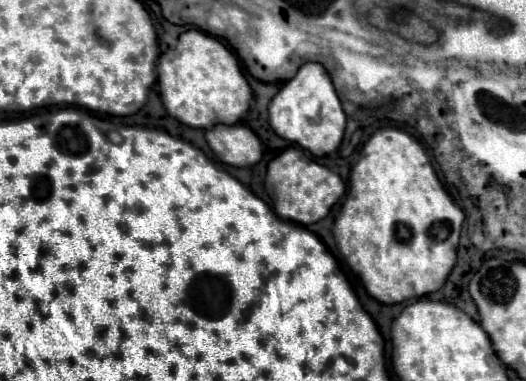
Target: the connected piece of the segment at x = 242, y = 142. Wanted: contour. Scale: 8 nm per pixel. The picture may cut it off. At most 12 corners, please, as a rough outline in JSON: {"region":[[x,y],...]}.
{"region":[[216,125],[206,141],[222,163],[252,167],[260,139],[244,125]]}

